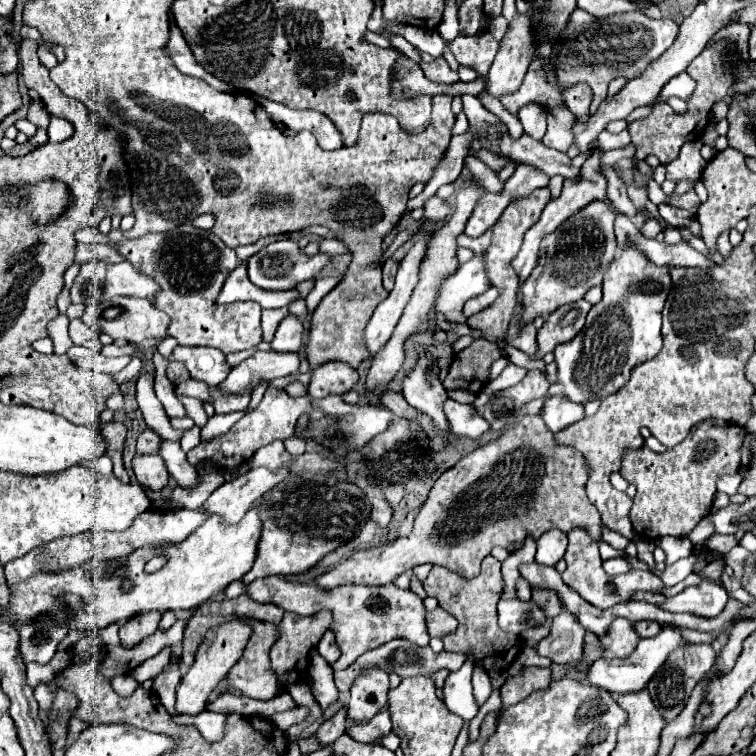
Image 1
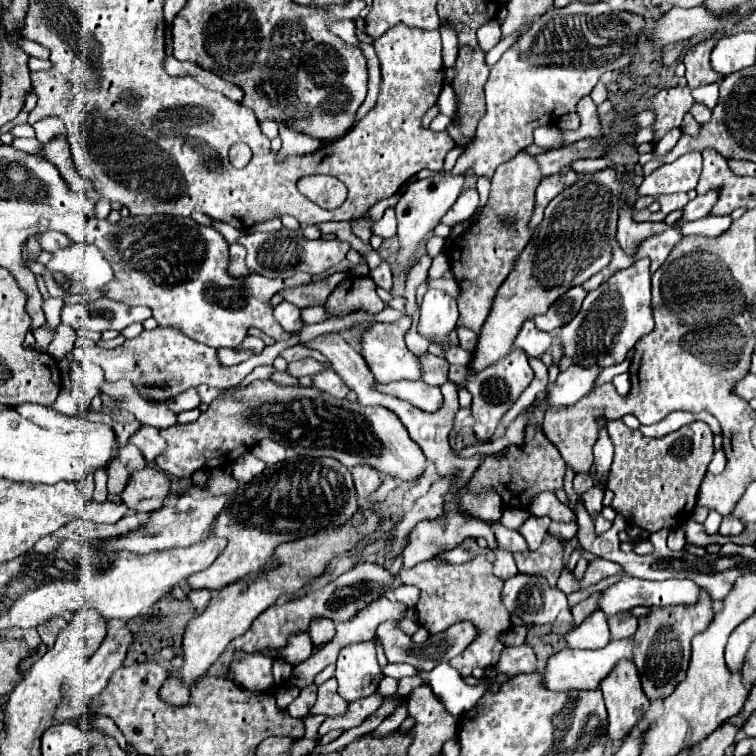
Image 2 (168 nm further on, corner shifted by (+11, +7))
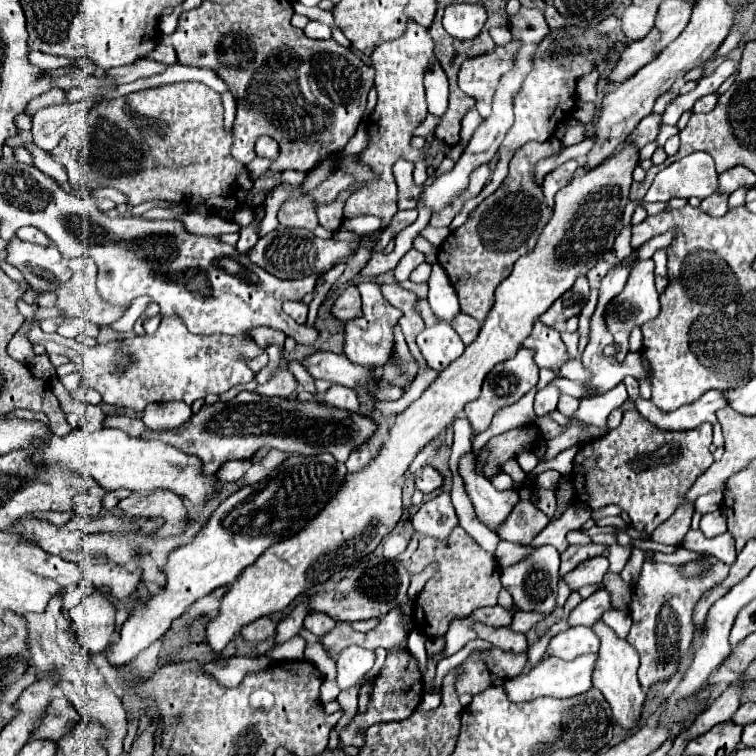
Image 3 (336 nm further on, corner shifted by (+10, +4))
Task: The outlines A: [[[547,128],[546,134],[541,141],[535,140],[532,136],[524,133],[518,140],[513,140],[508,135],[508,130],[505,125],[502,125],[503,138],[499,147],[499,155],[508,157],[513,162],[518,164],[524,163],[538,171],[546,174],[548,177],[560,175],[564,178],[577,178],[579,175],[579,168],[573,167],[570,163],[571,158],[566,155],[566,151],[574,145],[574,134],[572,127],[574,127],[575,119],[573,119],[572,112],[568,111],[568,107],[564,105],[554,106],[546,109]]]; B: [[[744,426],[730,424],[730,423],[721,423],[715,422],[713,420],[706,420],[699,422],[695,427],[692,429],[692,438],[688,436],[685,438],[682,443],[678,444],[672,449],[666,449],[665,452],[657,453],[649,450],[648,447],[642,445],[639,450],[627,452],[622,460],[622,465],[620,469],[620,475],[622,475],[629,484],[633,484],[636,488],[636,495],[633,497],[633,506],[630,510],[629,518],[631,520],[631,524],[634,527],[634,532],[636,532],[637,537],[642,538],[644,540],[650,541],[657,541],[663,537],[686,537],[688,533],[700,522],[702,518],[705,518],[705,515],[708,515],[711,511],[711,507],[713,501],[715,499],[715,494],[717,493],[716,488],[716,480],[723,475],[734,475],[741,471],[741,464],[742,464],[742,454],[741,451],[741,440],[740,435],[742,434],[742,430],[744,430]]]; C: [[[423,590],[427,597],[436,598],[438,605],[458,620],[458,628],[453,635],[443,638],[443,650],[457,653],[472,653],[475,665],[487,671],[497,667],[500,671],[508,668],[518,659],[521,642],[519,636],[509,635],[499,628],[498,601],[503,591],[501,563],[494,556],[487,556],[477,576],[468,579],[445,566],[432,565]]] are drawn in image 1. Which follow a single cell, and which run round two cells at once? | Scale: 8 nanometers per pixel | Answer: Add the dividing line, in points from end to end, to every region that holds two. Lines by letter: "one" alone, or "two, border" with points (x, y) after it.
A: two, border (541, 140), (547, 147), (565, 153)
B: one
C: one

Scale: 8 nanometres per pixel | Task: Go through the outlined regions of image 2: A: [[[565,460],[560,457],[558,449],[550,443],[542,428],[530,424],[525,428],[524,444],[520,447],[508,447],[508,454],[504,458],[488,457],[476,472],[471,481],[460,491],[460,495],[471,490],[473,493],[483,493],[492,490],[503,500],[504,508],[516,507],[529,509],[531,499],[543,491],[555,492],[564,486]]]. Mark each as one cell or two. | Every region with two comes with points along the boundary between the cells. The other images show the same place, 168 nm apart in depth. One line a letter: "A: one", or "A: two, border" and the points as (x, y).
A: one

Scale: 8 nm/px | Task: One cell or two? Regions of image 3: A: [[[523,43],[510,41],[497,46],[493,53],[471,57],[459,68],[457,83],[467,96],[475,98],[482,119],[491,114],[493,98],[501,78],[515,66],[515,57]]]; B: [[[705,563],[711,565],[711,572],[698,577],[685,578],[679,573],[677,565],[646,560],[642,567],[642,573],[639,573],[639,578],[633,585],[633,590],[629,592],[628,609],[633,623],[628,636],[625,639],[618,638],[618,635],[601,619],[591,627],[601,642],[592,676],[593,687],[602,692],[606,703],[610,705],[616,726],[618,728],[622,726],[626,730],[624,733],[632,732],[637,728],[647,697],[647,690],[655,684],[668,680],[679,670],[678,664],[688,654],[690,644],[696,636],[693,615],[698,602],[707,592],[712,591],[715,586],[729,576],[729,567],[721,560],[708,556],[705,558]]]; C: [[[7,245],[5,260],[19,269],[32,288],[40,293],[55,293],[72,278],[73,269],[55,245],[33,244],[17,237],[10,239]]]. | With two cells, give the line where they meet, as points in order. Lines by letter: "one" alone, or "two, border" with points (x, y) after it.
A: one
B: two, border (625, 638), (638, 654), (637, 680), (646, 691)
C: one

